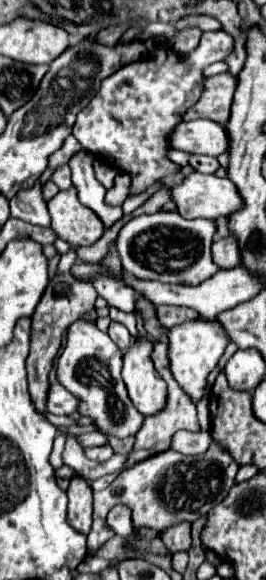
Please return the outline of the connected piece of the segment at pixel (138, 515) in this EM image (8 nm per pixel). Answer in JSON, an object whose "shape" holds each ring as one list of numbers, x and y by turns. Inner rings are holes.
{"shape":[[211,444,209,450,201,456,185,456,175,450,157,454,151,460,135,464,131,470,125,470,109,488,97,492,95,510,93,510,93,528,87,534,87,552,95,554,115,532,107,526,107,514,117,504,123,504,131,510,133,528,151,528,159,534,177,526,179,522,193,524,201,516,207,516,213,506,217,506,233,486,239,466,227,458,225,450]]}

